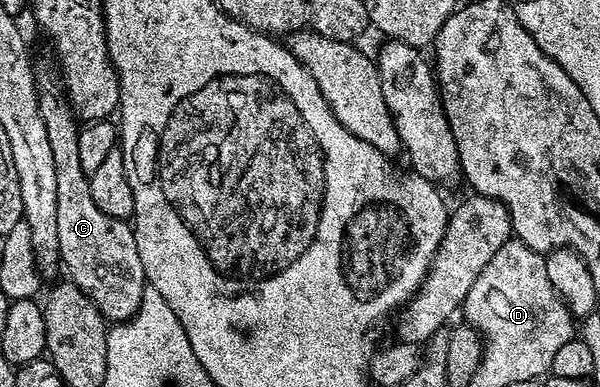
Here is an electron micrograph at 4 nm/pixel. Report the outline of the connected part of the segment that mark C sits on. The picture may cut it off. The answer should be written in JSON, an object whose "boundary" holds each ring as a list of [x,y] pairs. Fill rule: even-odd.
{"boundary":[[[39,72],[36,77],[37,84],[40,86],[41,92],[38,94],[38,106],[40,107],[40,115],[44,119],[44,127],[48,131],[48,143],[52,146],[52,163],[56,163],[56,231],[58,235],[58,255],[60,258],[61,268],[67,269],[69,280],[76,283],[76,287],[83,289],[92,299],[92,303],[96,303],[96,307],[110,323],[121,323],[129,321],[134,316],[134,312],[140,307],[142,302],[142,292],[148,288],[148,282],[144,275],[144,263],[140,263],[140,255],[136,251],[136,239],[134,238],[134,230],[129,220],[121,217],[113,217],[112,215],[104,215],[104,211],[100,211],[100,207],[96,207],[96,202],[92,199],[92,191],[90,190],[90,178],[84,171],[84,167],[80,167],[80,147],[78,146],[79,124],[76,122],[73,109],[70,108],[65,96],[61,92],[53,93],[54,81],[48,74]]]}

